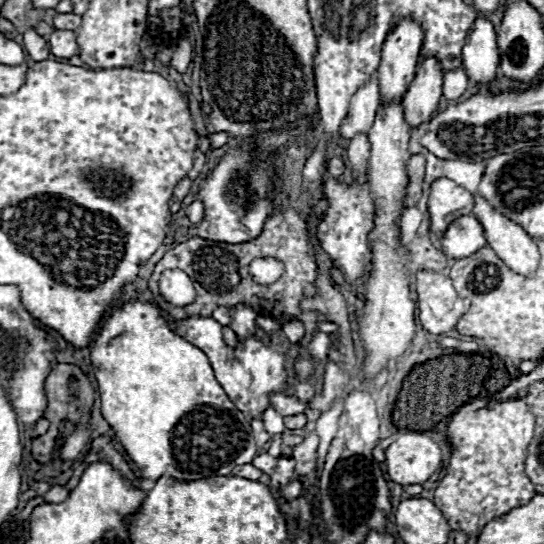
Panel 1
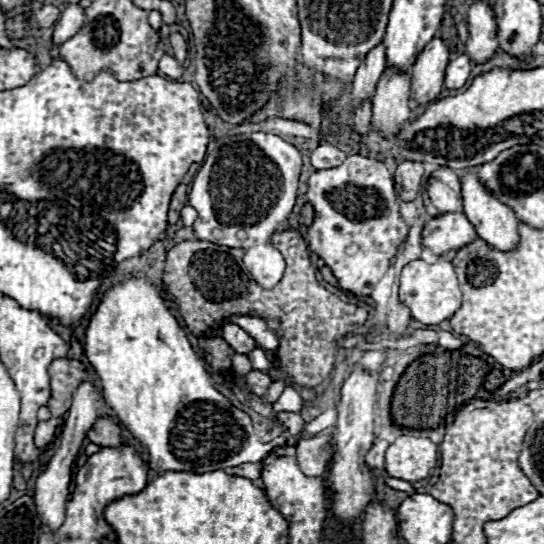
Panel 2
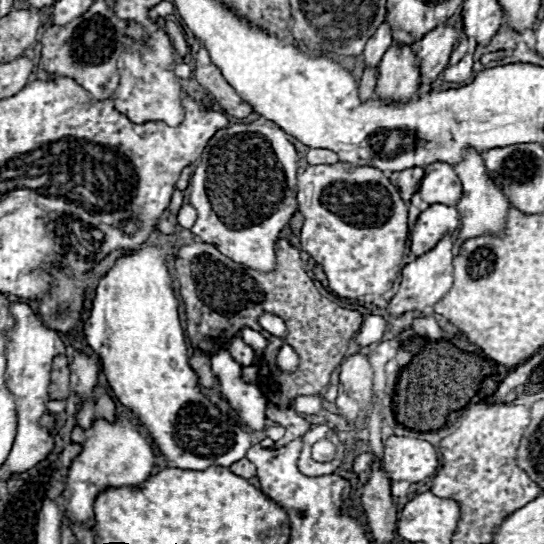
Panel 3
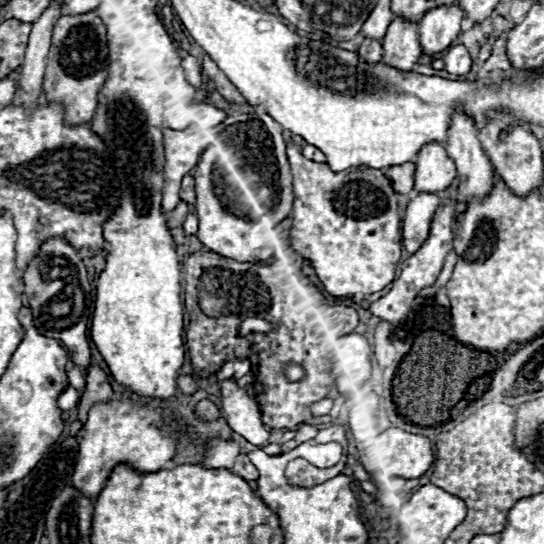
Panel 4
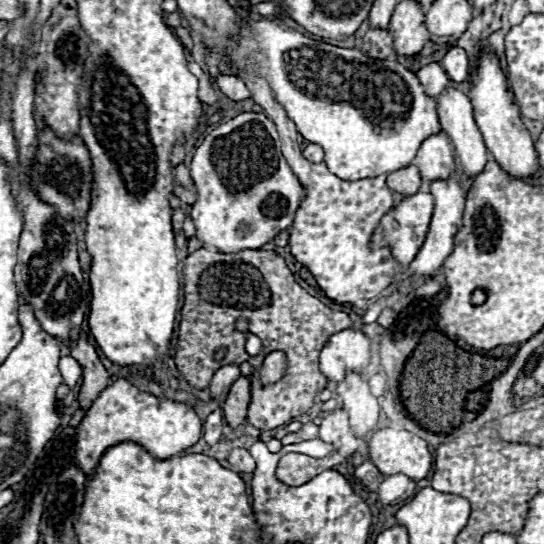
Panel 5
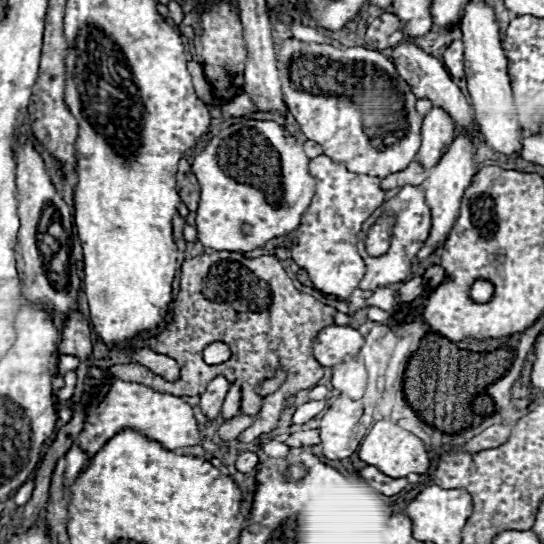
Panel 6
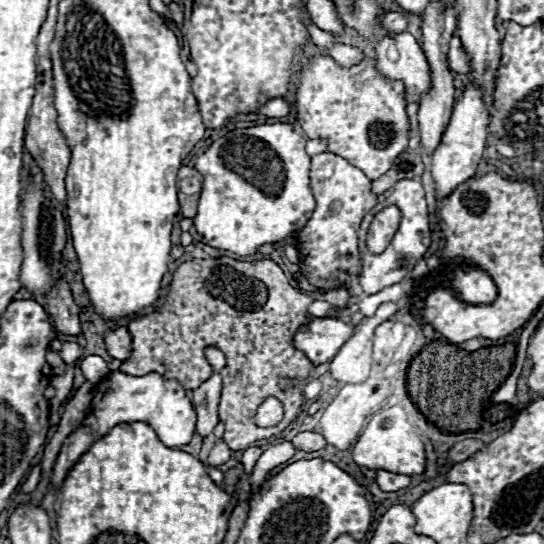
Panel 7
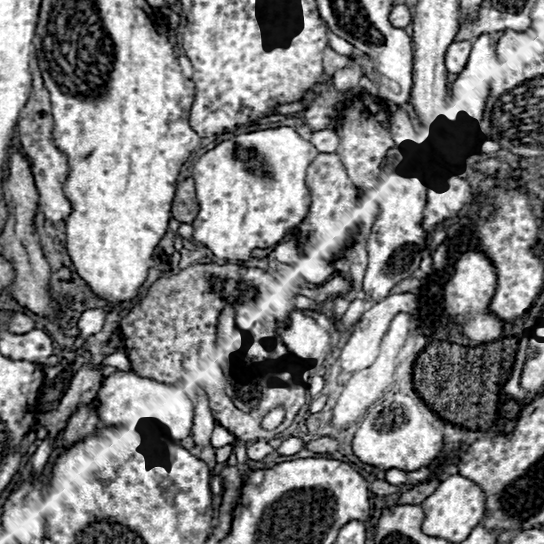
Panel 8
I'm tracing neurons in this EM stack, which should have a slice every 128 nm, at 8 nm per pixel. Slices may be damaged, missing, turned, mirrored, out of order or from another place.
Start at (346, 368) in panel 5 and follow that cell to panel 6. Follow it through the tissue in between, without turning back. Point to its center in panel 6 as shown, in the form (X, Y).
(336, 343)

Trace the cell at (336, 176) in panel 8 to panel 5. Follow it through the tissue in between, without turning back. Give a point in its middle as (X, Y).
(333, 228)

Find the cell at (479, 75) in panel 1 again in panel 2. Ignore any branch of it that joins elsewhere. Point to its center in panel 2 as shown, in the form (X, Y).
(483, 43)

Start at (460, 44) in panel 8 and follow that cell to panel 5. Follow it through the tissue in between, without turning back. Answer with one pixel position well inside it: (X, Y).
(456, 63)

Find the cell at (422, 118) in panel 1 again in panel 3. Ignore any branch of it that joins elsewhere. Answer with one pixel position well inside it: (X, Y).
(433, 53)

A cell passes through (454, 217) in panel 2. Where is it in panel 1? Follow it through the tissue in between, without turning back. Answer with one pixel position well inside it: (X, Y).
(467, 236)

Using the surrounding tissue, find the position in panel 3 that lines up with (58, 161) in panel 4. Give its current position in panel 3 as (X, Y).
(55, 156)

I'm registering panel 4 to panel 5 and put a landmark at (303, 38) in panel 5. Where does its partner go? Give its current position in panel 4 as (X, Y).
(300, 33)

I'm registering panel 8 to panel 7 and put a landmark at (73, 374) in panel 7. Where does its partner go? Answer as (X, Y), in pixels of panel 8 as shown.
(70, 376)

